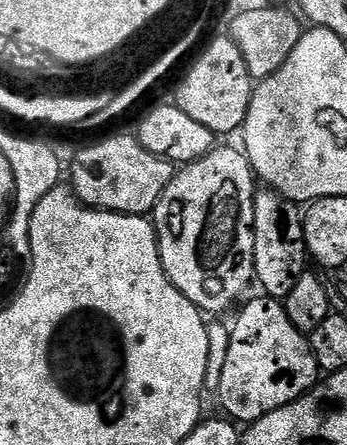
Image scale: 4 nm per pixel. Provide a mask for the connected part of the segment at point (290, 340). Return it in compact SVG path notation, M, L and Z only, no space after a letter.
M251 297L237 311L238 319L230 330L230 343L218 378L218 402L238 424L253 424L268 416L268 412L292 404L314 389L320 378L310 339L288 320L285 305L277 298L257 297Z

